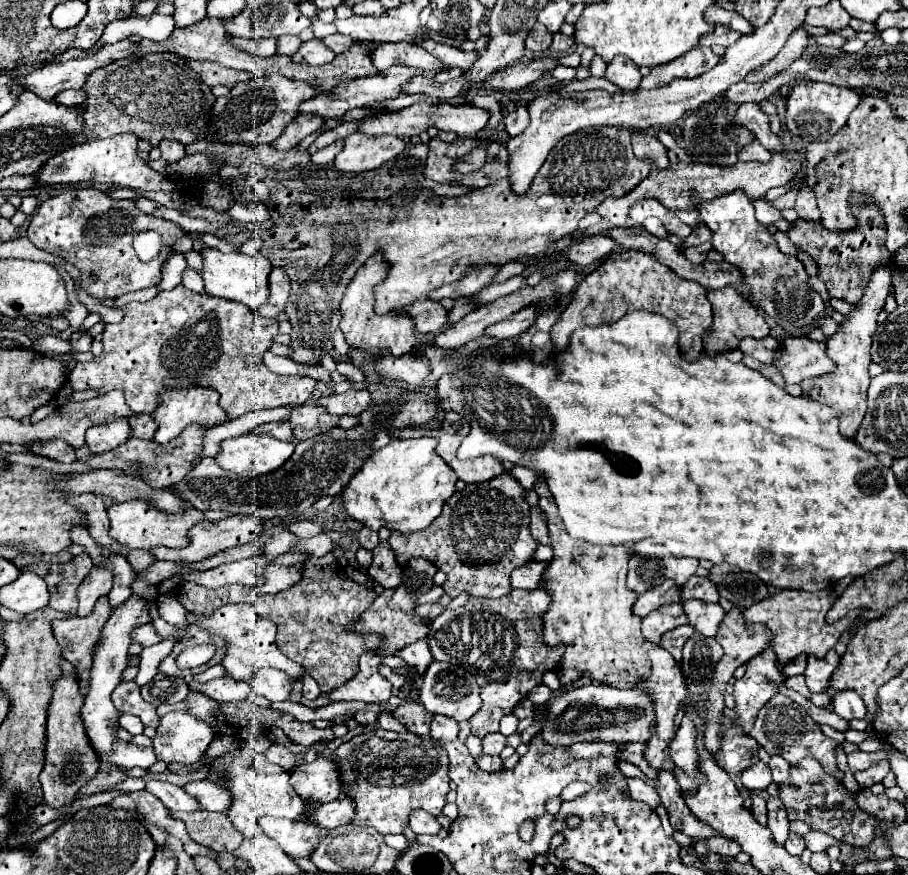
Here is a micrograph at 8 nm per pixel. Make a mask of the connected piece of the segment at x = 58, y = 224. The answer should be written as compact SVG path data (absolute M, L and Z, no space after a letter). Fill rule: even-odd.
M84 187L84 189L70 189L66 193L60 193L44 201L32 215L26 235L38 249L60 255L62 259L76 265L82 273L80 285L92 297L116 299L130 291L140 291L152 285L160 285L162 265L168 261L168 257L176 253L174 243L180 237L186 237L188 233L172 221L140 211L134 201L112 199L108 193L96 187ZM150 229L162 235L164 249L154 261L142 263L134 253L132 239L134 235Z

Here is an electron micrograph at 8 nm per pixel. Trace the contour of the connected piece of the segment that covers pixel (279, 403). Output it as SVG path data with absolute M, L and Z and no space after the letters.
M178 285L170 291L160 291L146 303L128 303L122 307L122 313L124 317L120 323L104 327L102 355L94 357L90 363L76 363L70 371L68 381L72 383L74 391L94 387L102 395L112 389L122 389L126 403L134 409L134 413L152 415L162 391L208 387L220 393L220 407L226 411L226 415L230 419L238 419L260 409L302 405L316 385L316 381L308 375L278 375L264 365L262 355L268 353L274 345L274 337L278 335L278 321L266 319L260 313L252 313L234 301L224 301L212 295L198 295L184 285Z

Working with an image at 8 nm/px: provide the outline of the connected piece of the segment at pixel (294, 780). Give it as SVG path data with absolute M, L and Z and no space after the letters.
M316 757L312 763L302 763L302 765L296 765L292 769L292 777L290 777L290 783L292 787L296 789L296 793L302 797L302 799L310 799L312 803L328 803L328 801L334 801L338 795L340 795L340 783L338 783L338 773L334 769L334 763L328 759L328 757Z

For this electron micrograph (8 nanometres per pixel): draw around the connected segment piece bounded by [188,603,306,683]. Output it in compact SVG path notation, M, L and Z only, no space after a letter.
M238 603L238 605L224 605L220 607L212 617L196 617L188 613L188 623L198 623L200 627L224 637L226 641L226 657L222 661L222 665L226 667L226 671L230 673L232 679L236 681L252 681L254 673L262 667L272 667L272 669L280 669L284 671L288 677L294 679L302 679L306 675L306 669L294 661L290 661L288 657L284 657L276 643L276 625L270 619L260 617L254 607L250 603Z

